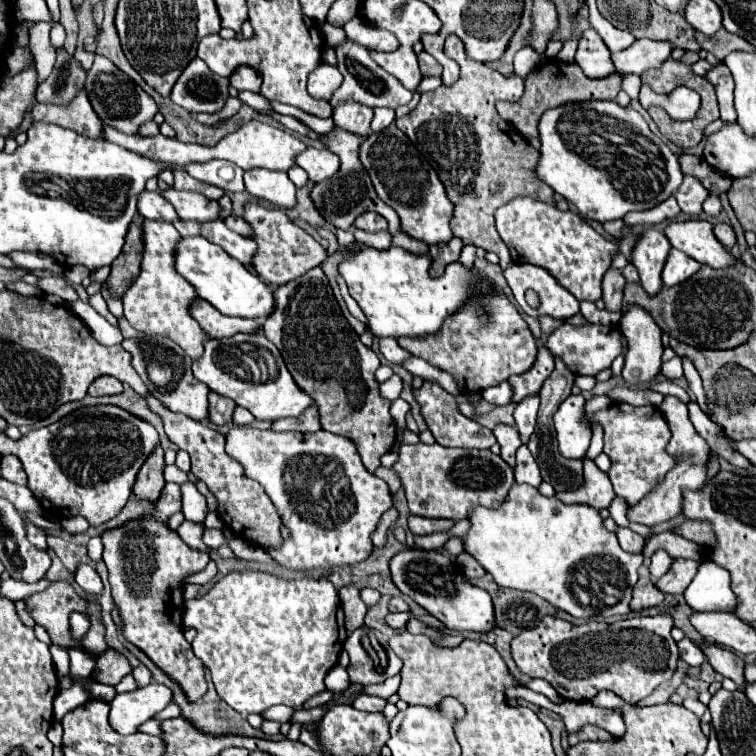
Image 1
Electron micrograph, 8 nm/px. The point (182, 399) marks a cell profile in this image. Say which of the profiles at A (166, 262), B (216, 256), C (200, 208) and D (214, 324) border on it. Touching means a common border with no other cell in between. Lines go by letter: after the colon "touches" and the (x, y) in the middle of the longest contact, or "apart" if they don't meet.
A: touches (170, 340)
B: apart
C: apart
D: apart

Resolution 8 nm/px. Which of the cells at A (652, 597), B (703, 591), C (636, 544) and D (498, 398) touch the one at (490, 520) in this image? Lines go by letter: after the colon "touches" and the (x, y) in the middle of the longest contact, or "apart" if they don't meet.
A: touches (633, 590)
B: apart
C: touches (622, 547)
D: apart

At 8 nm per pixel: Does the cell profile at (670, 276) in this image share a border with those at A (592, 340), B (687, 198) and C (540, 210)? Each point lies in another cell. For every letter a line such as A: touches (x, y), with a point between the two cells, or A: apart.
A: apart
B: apart
C: apart

